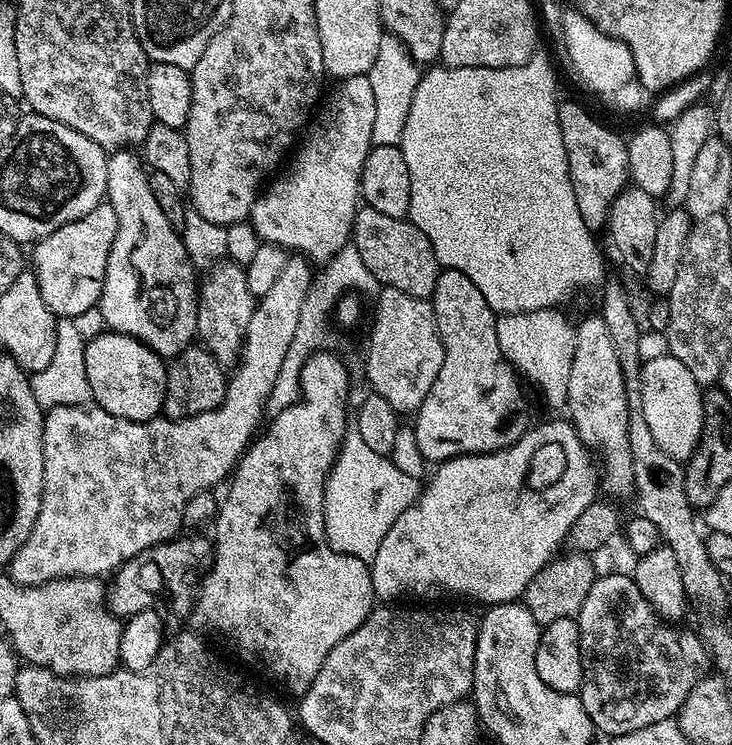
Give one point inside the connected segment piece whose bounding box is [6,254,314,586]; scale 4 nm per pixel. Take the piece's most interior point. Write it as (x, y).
(111, 488)

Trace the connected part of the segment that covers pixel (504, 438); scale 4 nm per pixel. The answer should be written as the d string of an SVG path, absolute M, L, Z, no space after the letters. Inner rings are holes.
M443 269L436 278L430 299L436 315L438 334L444 343L444 357L442 370L438 370L434 386L430 386L430 394L426 394L422 406L414 413L417 450L428 460L443 462L455 456L481 456L484 452L497 452L510 447L528 431L530 421L524 409L521 377L511 361L503 356L502 347L498 344L495 330L497 313L493 312L486 298L482 298L478 286L474 286L474 282L462 274L462 270Z

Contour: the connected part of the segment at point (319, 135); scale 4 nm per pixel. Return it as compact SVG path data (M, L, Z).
M367 75L345 76L337 84L340 85L337 86L336 93L328 101L325 99L319 105L306 135L299 141L298 147L295 149L296 157L294 157L294 152L291 159L287 161L288 169L286 169L286 164L283 171L261 191L254 202L250 225L252 224L253 230L260 235L261 241L281 246L312 243L339 246L349 239L356 210L361 203L360 175L362 166L366 162L368 151L374 147L372 143L374 89L371 88L370 78Z

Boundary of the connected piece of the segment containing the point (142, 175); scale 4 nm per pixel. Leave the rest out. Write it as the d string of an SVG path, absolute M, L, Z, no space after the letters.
M116 150L109 155L106 202L116 208L114 218L118 218L118 232L114 234L110 258L106 262L106 278L98 313L102 319L108 320L109 329L138 338L155 352L175 354L189 343L190 338L196 336L197 269L189 261L181 233L166 222L158 202L154 202L154 194L148 185L148 172L142 167L141 157L135 151Z

